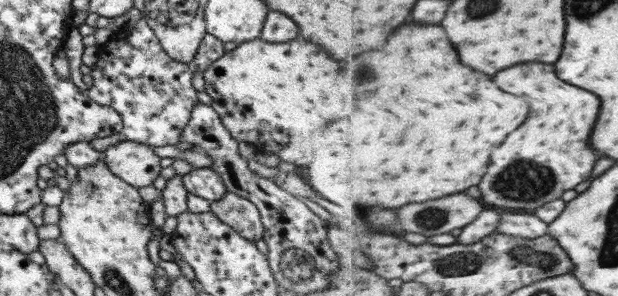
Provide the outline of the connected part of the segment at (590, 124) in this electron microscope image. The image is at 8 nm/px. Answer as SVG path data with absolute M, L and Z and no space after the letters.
M522 63L500 71L494 79L498 79L502 91L524 97L532 111L530 123L514 131L514 135L494 151L490 171L480 183L484 201L498 207L534 211L548 201L560 199L564 191L588 181L600 157L590 147L590 135L598 121L602 101L594 93L558 79L554 65L546 63Z

